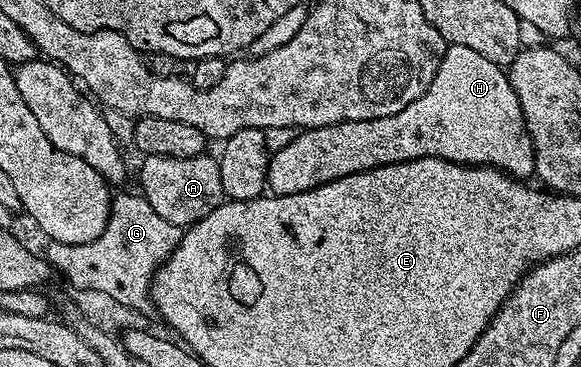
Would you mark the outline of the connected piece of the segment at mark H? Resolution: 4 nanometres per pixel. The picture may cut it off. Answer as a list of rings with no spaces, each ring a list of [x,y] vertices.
[[[450,45],[441,58],[441,66],[437,66],[437,74],[433,74],[433,82],[429,82],[429,90],[421,94],[417,102],[409,102],[405,110],[397,110],[397,114],[389,114],[385,118],[350,120],[308,128],[294,138],[289,146],[272,151],[266,187],[277,196],[301,194],[349,174],[426,156],[451,160],[455,164],[490,166],[516,178],[527,178],[527,175],[530,177],[534,173],[535,147],[527,133],[521,102],[513,90],[508,73],[500,65],[489,62],[489,58],[477,54],[477,50],[469,50],[469,46]]]

